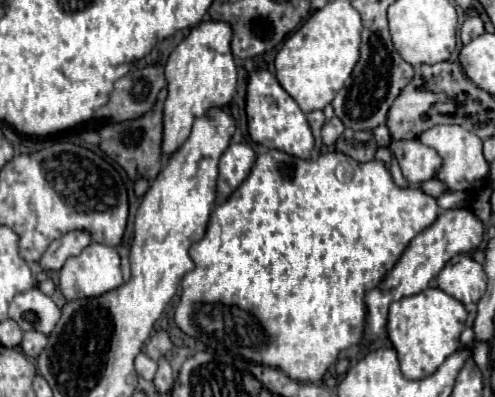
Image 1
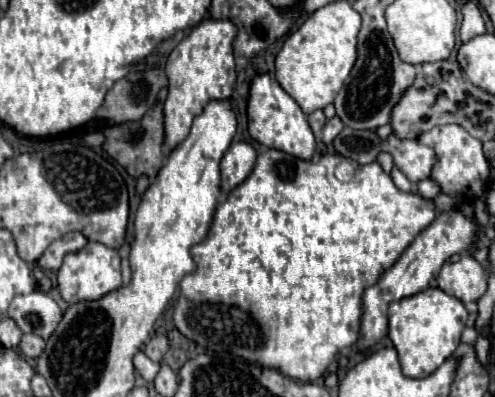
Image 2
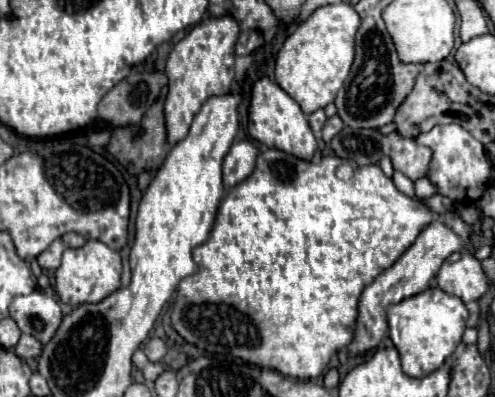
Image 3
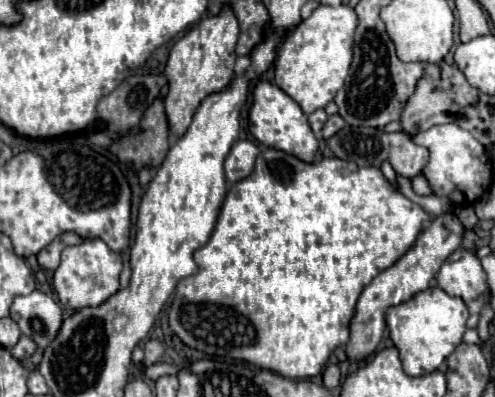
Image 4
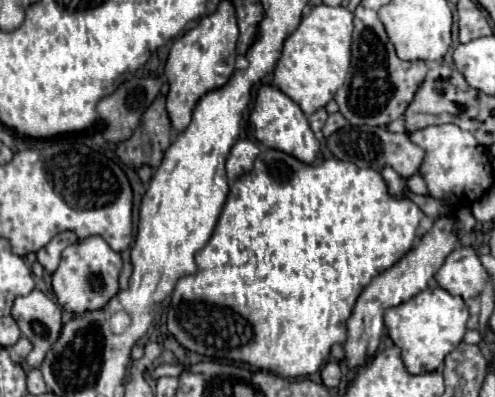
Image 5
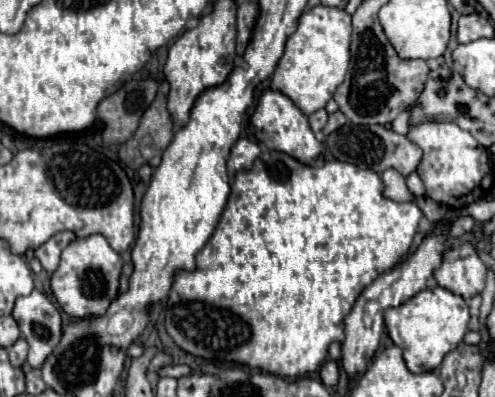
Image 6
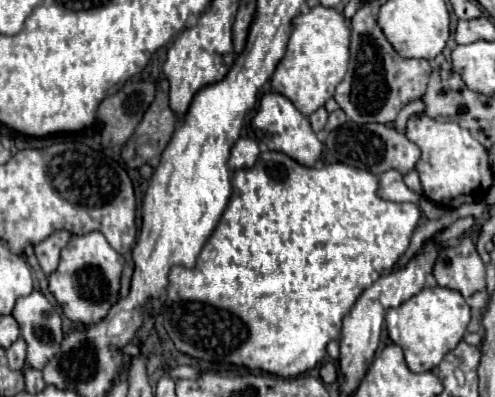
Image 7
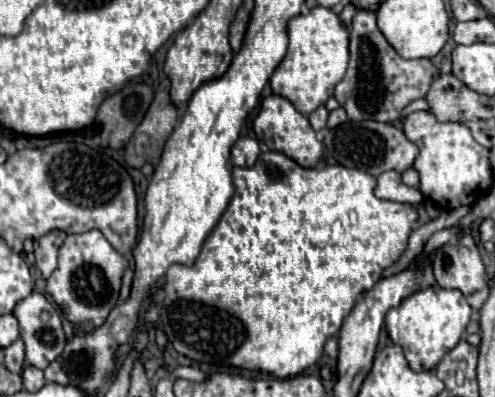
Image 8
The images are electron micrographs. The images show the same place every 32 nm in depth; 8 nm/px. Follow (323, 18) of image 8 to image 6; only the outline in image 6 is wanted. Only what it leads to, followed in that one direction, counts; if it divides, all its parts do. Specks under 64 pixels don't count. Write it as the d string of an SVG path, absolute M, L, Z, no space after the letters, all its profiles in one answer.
M314 6L300 16L296 32L288 38L282 58L272 74L272 88L286 94L306 116L324 108L344 82L350 62L352 16L344 8Z

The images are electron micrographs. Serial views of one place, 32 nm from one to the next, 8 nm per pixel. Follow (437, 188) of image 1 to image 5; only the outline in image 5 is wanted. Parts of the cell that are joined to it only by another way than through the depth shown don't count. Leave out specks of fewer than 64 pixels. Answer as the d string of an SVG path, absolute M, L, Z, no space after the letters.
M414 174L414 176L410 176L410 178L406 180L406 184L408 184L408 188L410 188L414 194L428 194L428 188L426 188L426 184L424 184L424 178L422 178L420 174Z

